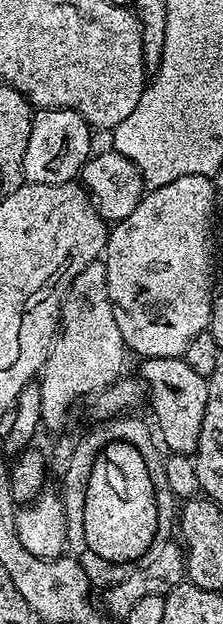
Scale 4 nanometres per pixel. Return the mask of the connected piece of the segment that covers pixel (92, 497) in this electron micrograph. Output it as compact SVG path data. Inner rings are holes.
M124 439L113 440L101 450L92 463L88 489L85 490L84 520L81 523L81 529L83 529L85 542L83 544L87 550L99 554L109 563L118 566L134 565L152 551L156 543L155 535L159 532L161 507L156 500L157 487L155 488L155 480L151 476L153 476L153 470L146 465L145 458Z

